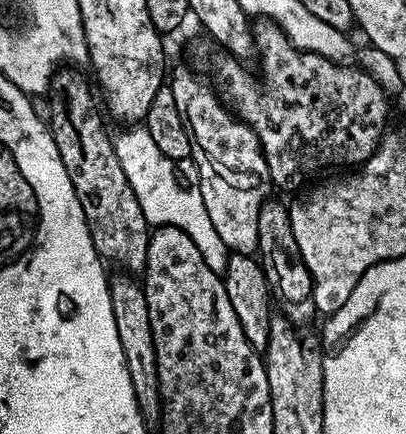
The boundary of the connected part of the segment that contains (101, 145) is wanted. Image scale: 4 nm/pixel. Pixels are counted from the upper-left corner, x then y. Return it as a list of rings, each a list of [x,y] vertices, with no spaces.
[[[66,68],[55,74],[48,91],[48,125],[56,140],[60,160],[64,160],[64,168],[68,168],[68,180],[72,180],[72,188],[76,188],[80,208],[84,208],[84,220],[98,255],[107,263],[115,262],[123,271],[145,271],[152,227],[144,212],[140,212],[140,200],[136,200],[136,192],[132,192],[124,168],[120,168],[114,138],[102,123],[103,111],[95,91],[92,86],[90,91],[84,75],[73,74],[70,70],[73,69]]]

